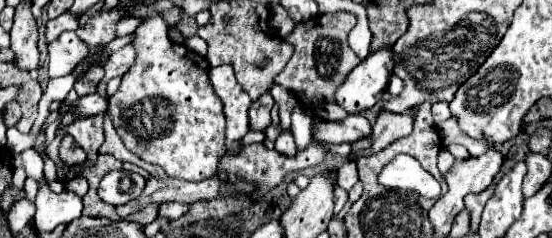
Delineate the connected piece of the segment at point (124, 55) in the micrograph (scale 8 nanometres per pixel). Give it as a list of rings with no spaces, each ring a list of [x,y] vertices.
[[[128,44],[128,46],[124,46],[122,50],[118,50],[118,52],[114,52],[112,56],[108,56],[108,60],[104,62],[104,78],[102,78],[102,82],[98,84],[98,94],[100,96],[104,96],[104,98],[108,98],[108,94],[106,94],[106,84],[108,84],[108,80],[112,80],[114,76],[124,76],[126,72],[128,72],[128,68],[134,64],[134,48]]]

